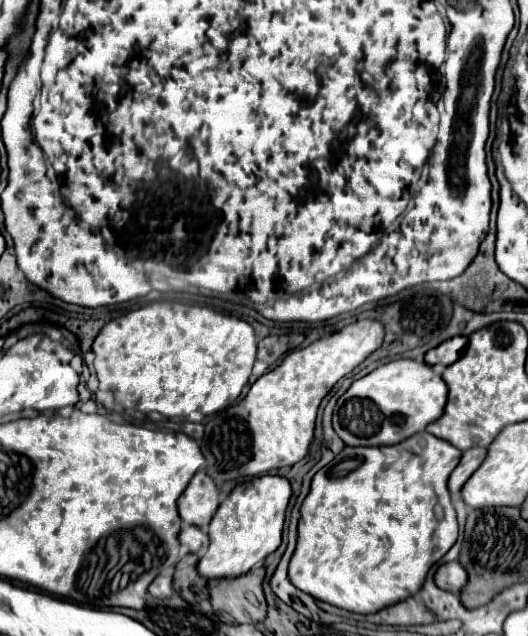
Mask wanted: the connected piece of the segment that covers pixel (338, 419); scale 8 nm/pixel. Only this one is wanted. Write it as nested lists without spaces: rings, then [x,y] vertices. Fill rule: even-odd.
[[[397,359],[357,379],[345,395],[339,397],[333,413],[333,429],[345,445],[395,445],[443,415],[447,403],[447,385],[427,363]]]

